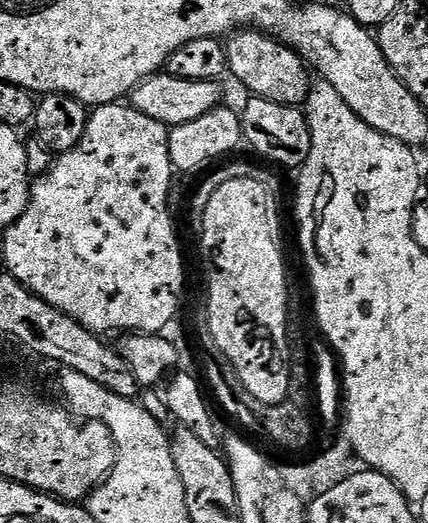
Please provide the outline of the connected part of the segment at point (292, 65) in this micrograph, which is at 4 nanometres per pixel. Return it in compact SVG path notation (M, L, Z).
M240 31L227 42L228 73L236 76L251 96L270 99L274 103L303 106L308 99L310 70L303 59L281 41L255 31Z

